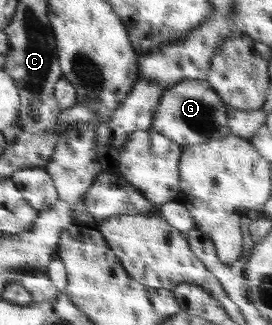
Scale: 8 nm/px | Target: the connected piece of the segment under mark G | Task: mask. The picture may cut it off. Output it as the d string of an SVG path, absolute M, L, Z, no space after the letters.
M182 80L166 89L154 112L153 130L165 135L181 147L231 135L224 101L217 91L210 88L210 85L203 80Z

